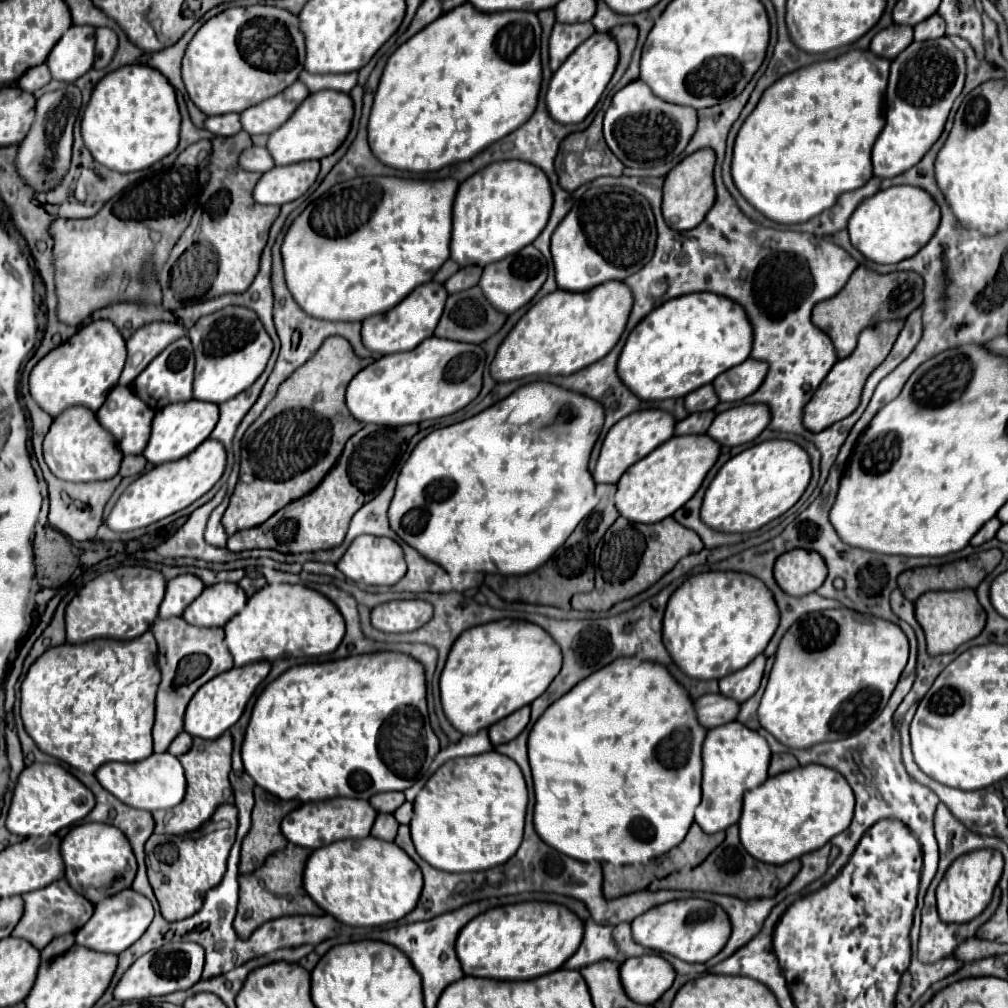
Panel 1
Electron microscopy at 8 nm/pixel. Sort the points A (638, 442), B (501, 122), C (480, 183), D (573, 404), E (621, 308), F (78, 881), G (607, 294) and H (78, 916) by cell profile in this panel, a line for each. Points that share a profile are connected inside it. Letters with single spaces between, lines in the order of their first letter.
A
B
C
D
E G
F
H

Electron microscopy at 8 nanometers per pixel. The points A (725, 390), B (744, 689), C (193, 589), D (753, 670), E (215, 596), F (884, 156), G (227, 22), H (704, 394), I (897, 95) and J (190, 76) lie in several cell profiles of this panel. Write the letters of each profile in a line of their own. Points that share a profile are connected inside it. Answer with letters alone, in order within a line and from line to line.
A
B D
C
E
F I
G J
H

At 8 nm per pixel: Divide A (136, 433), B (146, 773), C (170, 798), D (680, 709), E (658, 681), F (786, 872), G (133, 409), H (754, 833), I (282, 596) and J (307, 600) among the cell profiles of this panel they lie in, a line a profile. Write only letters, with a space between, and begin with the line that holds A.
A G
B C
D E
F
H
I J

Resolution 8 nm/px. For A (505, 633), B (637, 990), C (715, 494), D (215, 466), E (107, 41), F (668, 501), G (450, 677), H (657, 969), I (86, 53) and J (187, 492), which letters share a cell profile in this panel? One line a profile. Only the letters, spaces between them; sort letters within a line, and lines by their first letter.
A G
B H
C
D J
E
F
I

